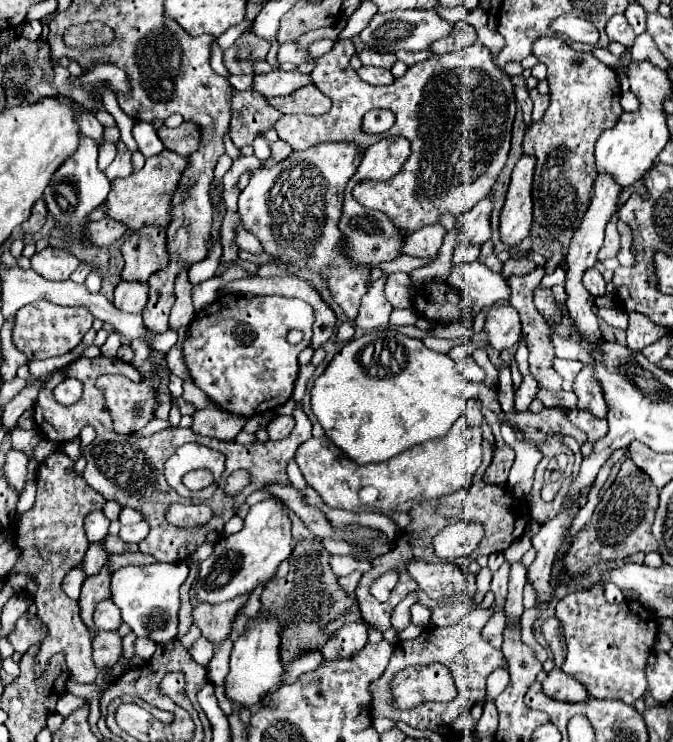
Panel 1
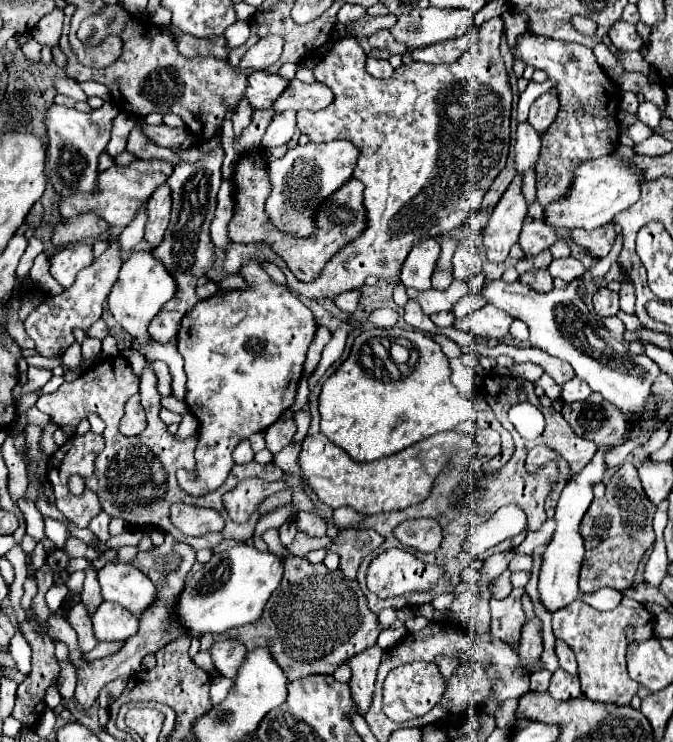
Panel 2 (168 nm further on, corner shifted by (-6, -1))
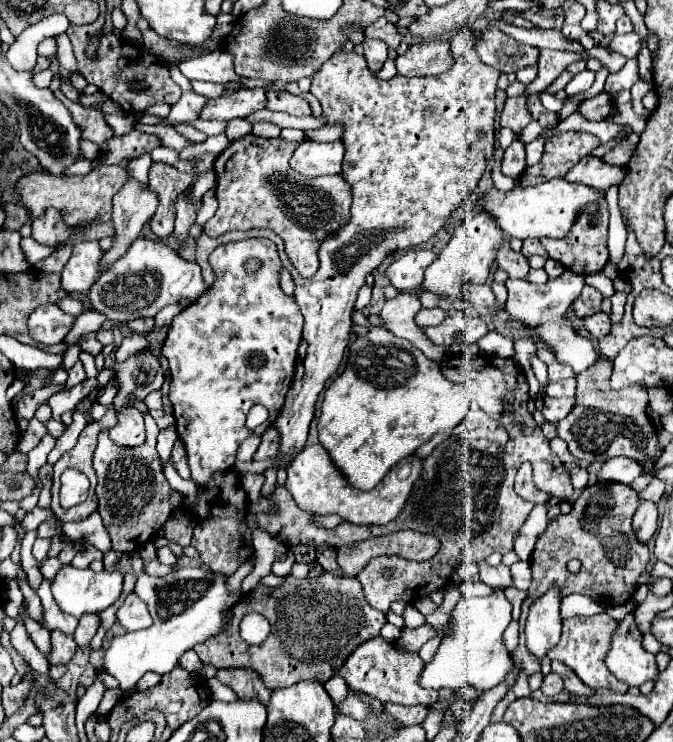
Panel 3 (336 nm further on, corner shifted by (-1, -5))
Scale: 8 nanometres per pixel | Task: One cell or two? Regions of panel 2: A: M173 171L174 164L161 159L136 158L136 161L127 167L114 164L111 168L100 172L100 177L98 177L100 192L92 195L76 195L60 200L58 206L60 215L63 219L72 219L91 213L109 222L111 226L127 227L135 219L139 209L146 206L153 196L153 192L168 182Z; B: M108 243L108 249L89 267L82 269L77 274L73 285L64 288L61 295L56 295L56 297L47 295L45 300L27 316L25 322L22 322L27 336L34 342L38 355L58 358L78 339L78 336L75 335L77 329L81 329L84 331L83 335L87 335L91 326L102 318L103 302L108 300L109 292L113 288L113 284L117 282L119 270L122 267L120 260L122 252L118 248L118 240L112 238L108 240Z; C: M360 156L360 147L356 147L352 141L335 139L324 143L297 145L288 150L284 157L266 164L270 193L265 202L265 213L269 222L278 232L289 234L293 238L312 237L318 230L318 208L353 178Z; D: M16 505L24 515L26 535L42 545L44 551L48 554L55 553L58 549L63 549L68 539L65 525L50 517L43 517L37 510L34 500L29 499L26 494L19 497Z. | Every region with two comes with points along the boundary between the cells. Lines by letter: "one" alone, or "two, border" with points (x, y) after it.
A: one
B: one
C: one
D: two, border (44, 517), (42, 519), (44, 522), (44, 534), (58, 548)

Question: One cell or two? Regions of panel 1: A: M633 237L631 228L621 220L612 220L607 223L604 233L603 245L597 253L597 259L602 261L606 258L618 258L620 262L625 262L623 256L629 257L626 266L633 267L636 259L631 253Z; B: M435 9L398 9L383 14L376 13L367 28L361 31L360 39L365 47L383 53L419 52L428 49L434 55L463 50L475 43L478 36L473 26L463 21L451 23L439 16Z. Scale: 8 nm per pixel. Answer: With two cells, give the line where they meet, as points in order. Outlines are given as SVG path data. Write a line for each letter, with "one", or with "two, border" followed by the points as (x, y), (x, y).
A: two, border (616, 220), (615, 226), (619, 236), (619, 249), (616, 257)
B: two, border (454, 23), (452, 30), (445, 37), (437, 39), (428, 49)

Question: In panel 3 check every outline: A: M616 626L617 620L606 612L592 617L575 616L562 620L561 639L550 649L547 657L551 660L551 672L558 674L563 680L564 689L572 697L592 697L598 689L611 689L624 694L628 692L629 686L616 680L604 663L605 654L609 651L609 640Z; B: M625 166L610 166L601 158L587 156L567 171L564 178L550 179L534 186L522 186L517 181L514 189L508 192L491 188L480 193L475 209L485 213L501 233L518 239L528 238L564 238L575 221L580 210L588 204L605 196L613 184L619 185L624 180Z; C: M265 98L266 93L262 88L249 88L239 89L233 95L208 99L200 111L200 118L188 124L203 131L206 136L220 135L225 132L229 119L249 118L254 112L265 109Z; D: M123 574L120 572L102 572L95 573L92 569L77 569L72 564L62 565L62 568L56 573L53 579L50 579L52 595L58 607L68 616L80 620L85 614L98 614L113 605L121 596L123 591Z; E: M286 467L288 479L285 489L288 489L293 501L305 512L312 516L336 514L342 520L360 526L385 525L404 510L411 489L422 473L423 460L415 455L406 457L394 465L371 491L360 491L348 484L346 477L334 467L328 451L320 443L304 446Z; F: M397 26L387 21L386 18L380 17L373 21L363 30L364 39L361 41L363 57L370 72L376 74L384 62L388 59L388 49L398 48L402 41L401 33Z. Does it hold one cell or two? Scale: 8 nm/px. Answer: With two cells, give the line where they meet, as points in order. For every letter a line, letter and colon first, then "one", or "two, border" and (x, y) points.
A: two, border (551, 661), (556, 659), (563, 662), (585, 684), (595, 690)
B: two, border (562, 178), (569, 181), (582, 182), (604, 192)
C: two, border (199, 118), (217, 119), (226, 122)
D: one
E: one
F: two, border (365, 36), (380, 38), (389, 46)

